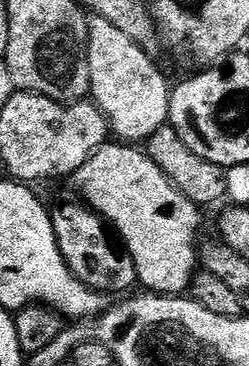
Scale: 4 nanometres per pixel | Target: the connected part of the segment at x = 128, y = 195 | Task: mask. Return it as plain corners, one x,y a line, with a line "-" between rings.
106,142
73,173
71,183
81,188
80,199
105,221
119,240
121,235
120,243
133,260
137,284
145,287
142,289
170,297
190,291
199,268
197,231
201,228
202,209
186,200
149,155
125,142

